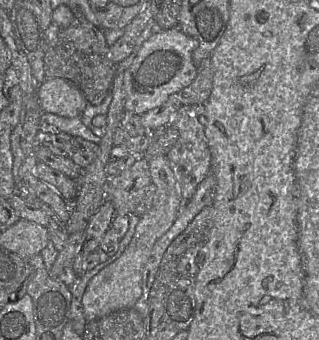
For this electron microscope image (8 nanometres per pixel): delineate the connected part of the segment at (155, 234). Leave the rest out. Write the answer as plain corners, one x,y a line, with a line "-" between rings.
156,156
148,163
152,184
156,187
153,206
140,217
134,235
123,253
89,282
82,298
86,322
100,319
119,310
133,308
136,305
142,295
143,267
151,254
155,242
173,225
184,203
167,156

